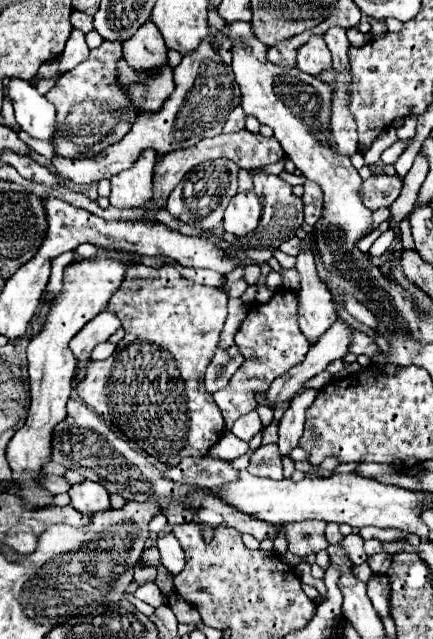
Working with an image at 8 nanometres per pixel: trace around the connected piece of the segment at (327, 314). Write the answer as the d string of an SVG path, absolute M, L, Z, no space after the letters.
M297 228L295 236L301 238L301 252L295 256L295 270L301 276L301 288L295 292L299 298L299 328L309 344L315 344L337 320L337 312L329 290L317 274L315 254L307 246L311 242L309 232L305 228Z

